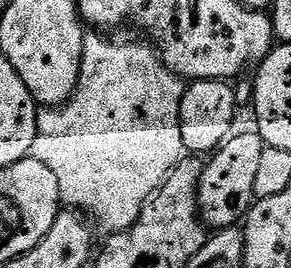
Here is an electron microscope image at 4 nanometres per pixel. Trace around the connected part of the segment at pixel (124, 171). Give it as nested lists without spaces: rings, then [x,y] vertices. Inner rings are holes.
[[[87,35],[84,42],[84,54],[82,55],[82,73],[78,79],[76,90],[65,104],[39,111],[36,142],[32,142],[30,156],[36,162],[44,162],[44,166],[48,166],[48,170],[52,170],[52,174],[56,174],[56,182],[60,185],[63,205],[85,214],[95,225],[98,223],[106,231],[106,234],[113,234],[115,232],[127,232],[135,224],[140,218],[142,207],[150,201],[158,187],[168,179],[174,167],[184,159],[186,147],[180,138],[180,106],[182,105],[184,84],[176,73],[168,71],[166,63],[158,54],[158,49],[149,43],[146,45],[141,44],[138,40],[109,40],[106,36],[109,35]]]

